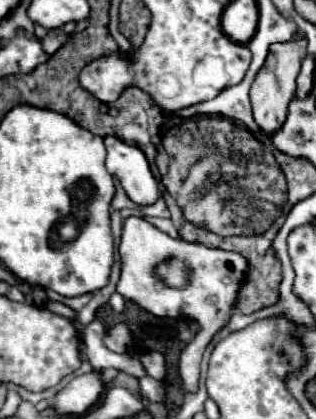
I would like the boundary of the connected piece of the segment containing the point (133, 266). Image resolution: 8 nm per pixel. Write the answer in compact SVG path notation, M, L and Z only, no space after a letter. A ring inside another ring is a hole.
M129 217L123 225L121 245L121 279L117 283L117 293L125 299L137 303L141 309L157 315L157 317L189 317L199 321L201 331L197 333L195 345L187 345L179 359L179 373L183 379L183 387L189 393L197 393L199 385L199 365L203 359L203 353L215 333L219 333L231 319L231 311L235 309L239 289L243 285L245 273L249 273L249 263L243 255L223 249L211 249L201 243L191 243L183 239L173 239L155 225L151 225L143 217ZM169 257L183 259L193 275L187 287L183 289L169 289L161 279L153 275L153 267L159 261L165 261Z

